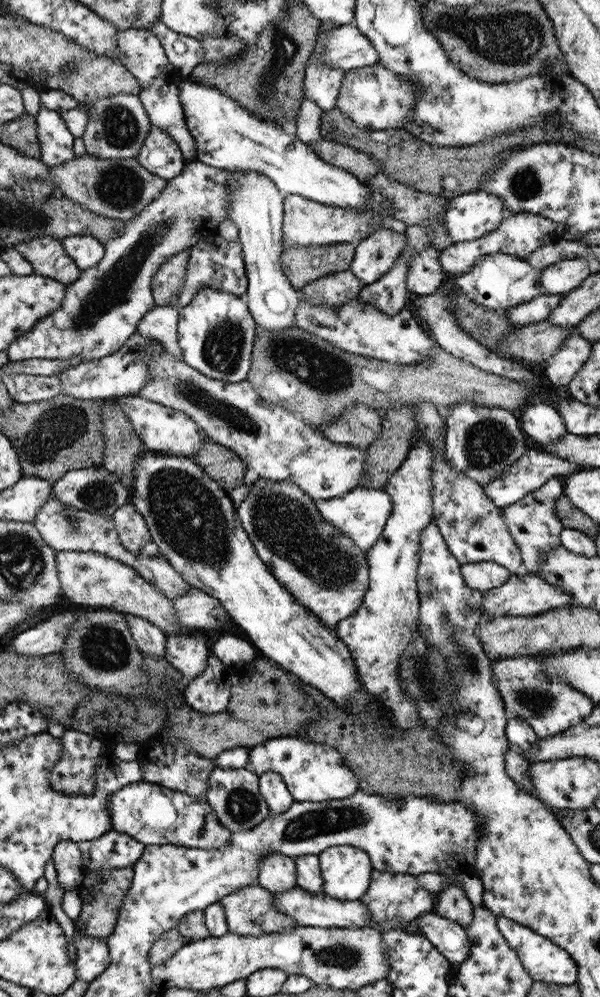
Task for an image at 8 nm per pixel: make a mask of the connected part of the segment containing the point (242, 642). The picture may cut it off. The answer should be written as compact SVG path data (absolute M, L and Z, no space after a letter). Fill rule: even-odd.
M222 635L211 650L212 655L228 667L243 666L244 662L253 662L258 656L250 641L234 635Z

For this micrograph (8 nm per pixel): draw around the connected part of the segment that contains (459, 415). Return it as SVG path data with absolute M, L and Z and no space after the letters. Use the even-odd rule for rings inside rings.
M474 402L450 405L446 420L445 457L454 470L484 486L500 476L526 451L526 434L521 429L517 413Z

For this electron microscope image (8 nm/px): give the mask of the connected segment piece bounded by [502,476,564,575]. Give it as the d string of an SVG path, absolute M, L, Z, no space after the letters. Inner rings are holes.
M559 476L549 478L540 488L526 494L519 502L502 509L502 516L506 520L508 532L521 552L523 572L535 575L540 571L540 558L549 551L560 546L560 533L564 529L556 516L554 506L558 498L563 495L564 482Z

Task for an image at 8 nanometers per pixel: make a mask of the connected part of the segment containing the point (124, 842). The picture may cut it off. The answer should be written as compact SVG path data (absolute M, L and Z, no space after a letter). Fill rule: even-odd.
M112 831L91 841L79 841L85 870L133 867L145 845L122 832Z

